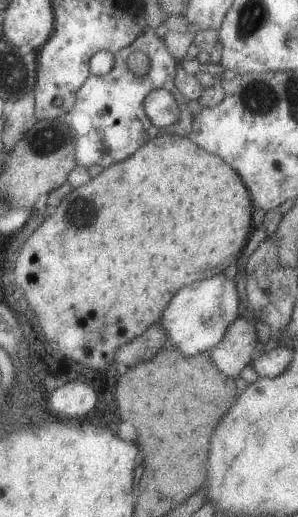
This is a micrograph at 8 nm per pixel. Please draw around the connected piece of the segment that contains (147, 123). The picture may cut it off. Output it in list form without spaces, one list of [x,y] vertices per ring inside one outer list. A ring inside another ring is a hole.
[[[154,29],[142,31],[131,44],[114,53],[113,58],[113,66],[109,72],[99,76],[90,74],[83,81],[73,106],[59,120],[70,130],[76,165],[99,165],[104,169],[129,158],[135,150],[152,138],[161,135],[187,137],[191,132],[192,115],[187,107],[188,100],[174,85],[178,61],[169,54],[164,40],[156,35]],[[135,51],[142,52],[149,60],[148,70],[141,76],[133,74],[125,63],[127,56]],[[153,88],[164,88],[177,101],[179,118],[172,125],[157,128],[143,111],[143,98]]]

